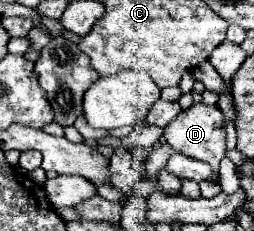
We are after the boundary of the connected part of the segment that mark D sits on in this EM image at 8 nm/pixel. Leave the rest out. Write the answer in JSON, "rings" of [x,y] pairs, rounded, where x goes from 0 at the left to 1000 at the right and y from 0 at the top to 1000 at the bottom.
{"rings":[[[756,450],[740,476],[717,476],[654,554],[646,554],[654,615],[709,667],[748,675],[764,693],[795,693],[835,719],[843,745],[858,745],[866,697],[890,671],[890,580],[874,563],[874,485],[858,459],[811,459],[811,450]]]}

